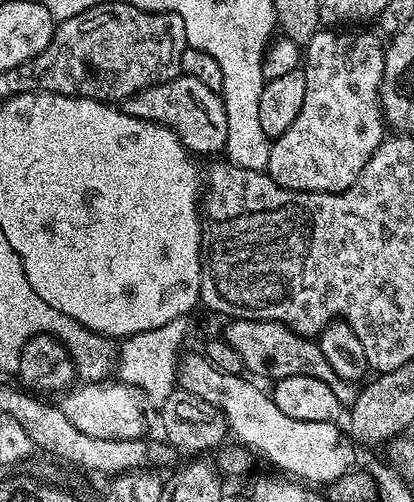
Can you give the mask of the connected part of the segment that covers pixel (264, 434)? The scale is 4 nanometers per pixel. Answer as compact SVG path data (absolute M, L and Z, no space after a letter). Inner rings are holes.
M201 352L186 353L177 368L177 386L220 410L228 433L232 437L234 434L237 437L234 439L246 450L267 458L277 469L274 471L305 484L331 484L354 469L358 447L336 421L291 420L256 385L260 386L252 377L219 372Z

